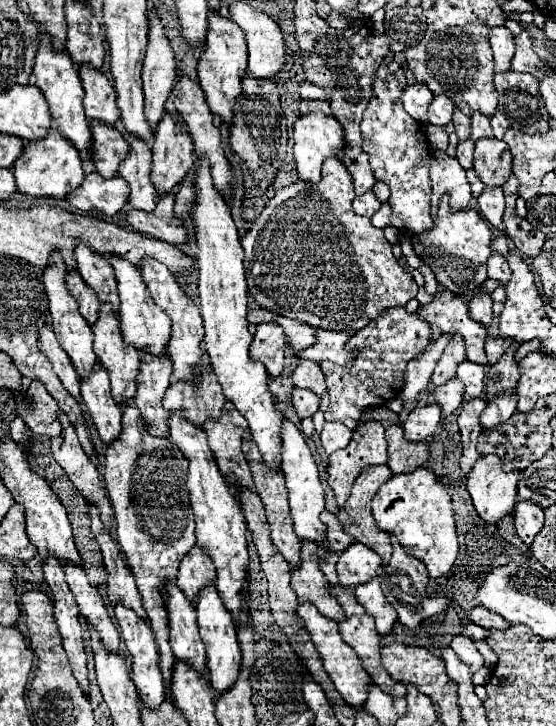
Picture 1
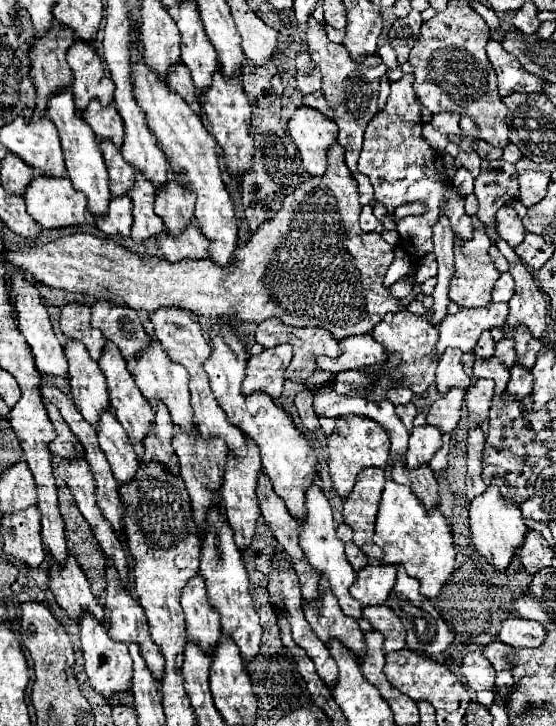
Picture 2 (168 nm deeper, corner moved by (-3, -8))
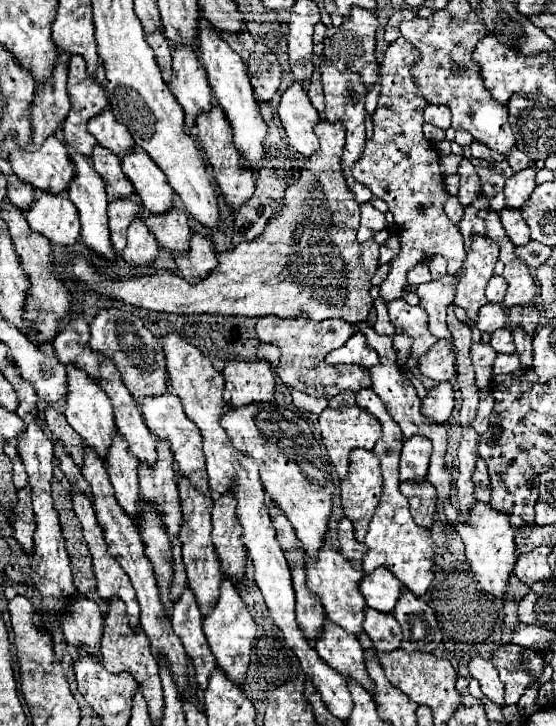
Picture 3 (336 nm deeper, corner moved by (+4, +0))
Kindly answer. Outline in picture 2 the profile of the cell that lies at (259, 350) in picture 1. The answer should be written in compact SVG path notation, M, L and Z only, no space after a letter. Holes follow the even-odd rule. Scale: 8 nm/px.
M280 344L274 348L266 348L256 356L248 358L246 378L242 382L242 392L252 394L256 390L278 398L284 386L284 368L292 360L292 346Z

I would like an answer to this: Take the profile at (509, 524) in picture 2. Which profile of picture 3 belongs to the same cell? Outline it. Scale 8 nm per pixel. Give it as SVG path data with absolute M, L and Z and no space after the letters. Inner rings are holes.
M479 502L479 506L475 506L475 514L471 514L471 522L467 522L467 526L457 526L457 532L465 544L465 554L479 588L495 598L505 598L507 580L517 560L513 542L515 528L509 524L509 516L505 512L493 510L489 504Z

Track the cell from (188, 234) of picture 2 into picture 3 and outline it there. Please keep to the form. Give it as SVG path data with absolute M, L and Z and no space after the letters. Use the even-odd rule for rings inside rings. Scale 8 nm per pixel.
M191 236L191 250L187 258L175 258L181 276L189 284L197 284L217 268L217 252L211 240L203 236Z

